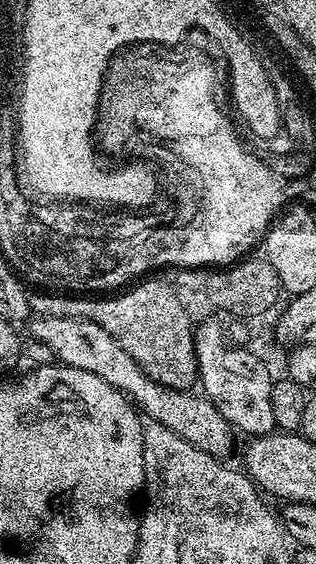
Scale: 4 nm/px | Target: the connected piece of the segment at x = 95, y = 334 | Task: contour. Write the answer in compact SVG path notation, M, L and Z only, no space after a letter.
M33 316L31 323L31 340L46 343L50 351L54 351L59 364L98 375L98 379L110 383L110 387L124 394L149 422L170 427L174 435L182 435L182 439L186 439L186 443L194 443L198 451L206 451L211 457L219 459L227 458L227 453L232 449L234 428L208 397L195 397L195 392L171 389L150 379L146 371L142 371L142 367L138 367L138 363L134 363L134 359L130 359L122 347L118 347L114 335L110 335L110 331L102 331L98 323L81 317L38 316Z

